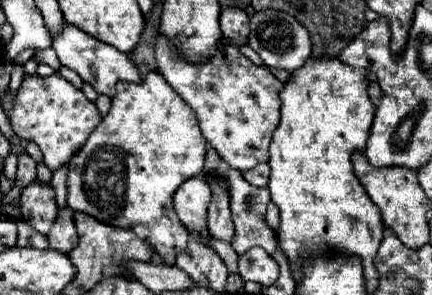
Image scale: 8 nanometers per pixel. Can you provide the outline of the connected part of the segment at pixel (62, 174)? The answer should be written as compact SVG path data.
M62 167L62 169L58 169L54 175L52 175L52 181L50 181L50 185L54 187L54 191L56 191L56 203L60 205L60 207L64 207L64 203L66 203L66 167Z

